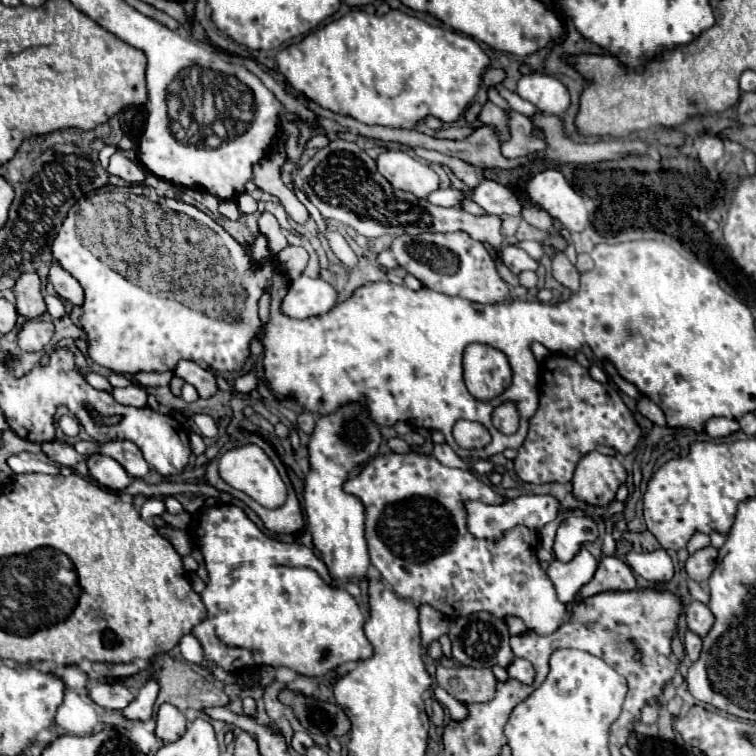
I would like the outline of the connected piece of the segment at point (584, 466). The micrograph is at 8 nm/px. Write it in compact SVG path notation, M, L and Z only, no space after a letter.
M589 452L577 464L573 476L573 494L589 506L607 506L619 486L627 480L627 472L619 458L601 452Z

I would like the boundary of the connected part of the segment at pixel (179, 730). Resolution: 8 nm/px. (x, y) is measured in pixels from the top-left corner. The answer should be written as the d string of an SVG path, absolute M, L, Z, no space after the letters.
M161 704L157 710L157 726L155 726L155 736L161 738L163 742L175 742L185 734L187 720L185 716L171 704Z

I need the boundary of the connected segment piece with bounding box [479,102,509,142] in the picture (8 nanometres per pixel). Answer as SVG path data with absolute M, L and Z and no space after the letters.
M487 102L485 106L483 106L483 110L481 110L481 114L479 114L479 120L483 122L483 124L487 124L487 126L493 126L493 128L497 128L497 134L499 134L499 138L505 142L507 138L509 138L509 118L507 118L507 114L499 108L499 106L495 106L493 102Z

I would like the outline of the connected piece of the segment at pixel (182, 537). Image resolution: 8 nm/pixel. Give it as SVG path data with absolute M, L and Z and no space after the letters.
M167 528L167 538L169 542L175 546L175 550L181 556L189 556L191 554L191 544L189 544L189 536L183 530L175 530L175 528Z

